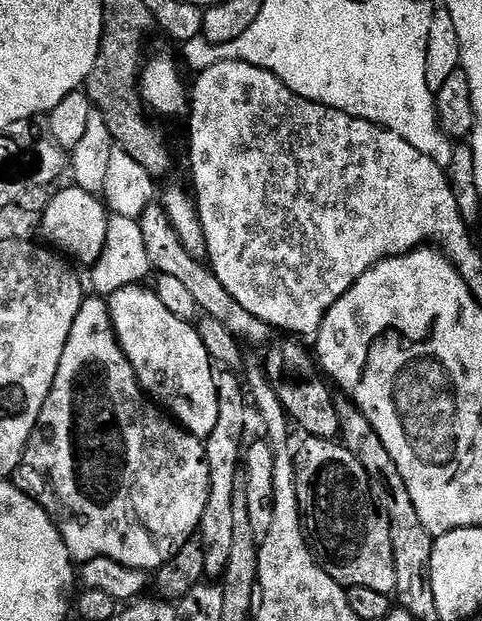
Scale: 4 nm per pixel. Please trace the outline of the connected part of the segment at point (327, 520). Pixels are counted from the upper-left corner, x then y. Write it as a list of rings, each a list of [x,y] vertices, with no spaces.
[[[306,437],[294,462],[296,495],[306,543],[318,566],[343,587],[372,587],[387,595],[396,590],[396,567],[386,514],[378,508],[360,463],[337,440]]]

